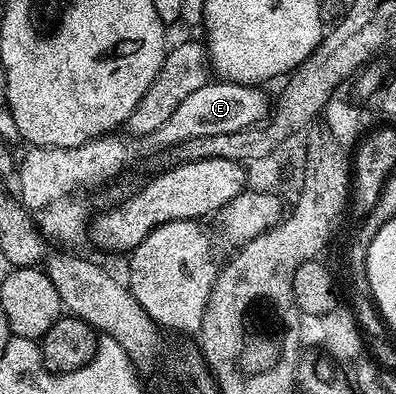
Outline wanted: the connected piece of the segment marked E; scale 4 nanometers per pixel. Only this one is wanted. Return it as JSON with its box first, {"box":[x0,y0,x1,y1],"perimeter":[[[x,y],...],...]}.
{"box":[166,81,270,138],"perimeter":[[[210,81],[193,94],[185,98],[166,121],[168,129],[196,129],[188,133],[190,138],[201,138],[205,135],[234,134],[261,124],[269,116],[270,105],[264,98],[263,88],[255,85],[235,85],[232,82]]]}

